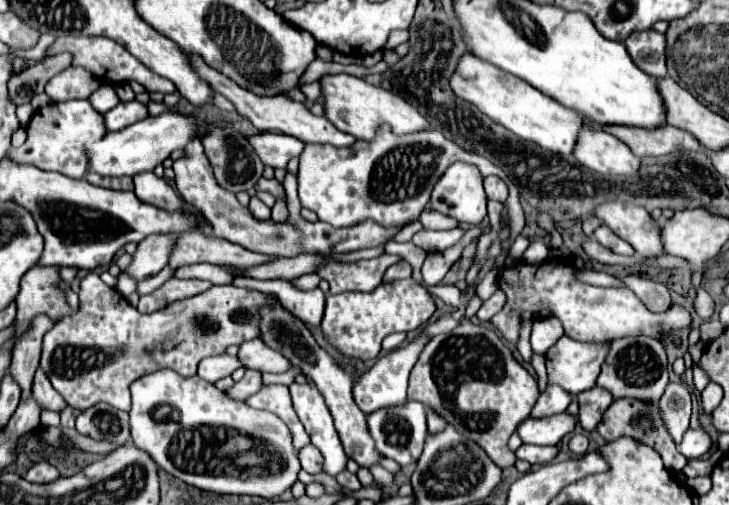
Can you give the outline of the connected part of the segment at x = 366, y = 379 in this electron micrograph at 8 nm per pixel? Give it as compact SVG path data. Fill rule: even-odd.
M417 335L409 345L405 347L399 347L391 353L387 353L385 357L381 357L369 371L365 371L365 375L355 381L353 385L353 397L355 397L355 403L359 405L359 409L363 413L371 413L371 411L379 411L379 409L385 409L385 407L399 407L403 403L407 403L407 379L409 379L409 371L411 367L415 365L423 345L429 341L429 337L425 335Z

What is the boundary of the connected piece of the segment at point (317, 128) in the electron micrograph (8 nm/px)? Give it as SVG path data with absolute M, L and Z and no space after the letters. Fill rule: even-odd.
M189 55L191 65L195 67L195 71L199 73L201 79L205 79L215 91L219 91L221 95L225 95L239 111L239 115L247 117L259 131L275 131L275 133L285 133L291 137L301 139L303 143L329 143L335 147L351 147L351 143L355 143L357 139L339 131L327 117L315 117L303 103L299 101L291 101L287 97L257 97L251 91L245 91L243 87L235 85L231 79L227 79L225 75L221 75L219 71L211 69L209 65L205 65L205 61L199 55Z

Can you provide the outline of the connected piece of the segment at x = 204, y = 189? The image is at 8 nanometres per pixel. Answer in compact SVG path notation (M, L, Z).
M197 137L191 139L191 143L185 147L185 157L177 159L173 163L173 171L175 171L175 185L177 191L181 193L181 197L193 205L195 209L203 211L203 217L209 221L209 225L213 227L213 233L217 237L225 237L233 243L243 245L245 249L251 249L255 253L265 253L265 255L277 255L277 257L295 257L299 253L351 253L351 251L359 251L365 247L375 247L381 245L385 241L389 241L397 231L395 229L385 229L373 221L363 221L355 227L349 229L335 229L323 221L317 223L309 223L299 215L301 203L297 192L296 175L287 172L283 186L287 196L287 208L289 217L285 223L275 223L275 221L257 221L247 207L243 207L237 197L231 191L221 189L215 183L211 165L203 153L203 145Z

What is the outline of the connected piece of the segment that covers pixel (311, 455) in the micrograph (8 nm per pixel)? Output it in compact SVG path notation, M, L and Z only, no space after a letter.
M307 445L307 447L303 447L303 449L299 451L299 461L301 461L301 467L303 467L307 473L315 475L315 473L321 471L323 455L319 453L319 449L317 449L315 445Z

